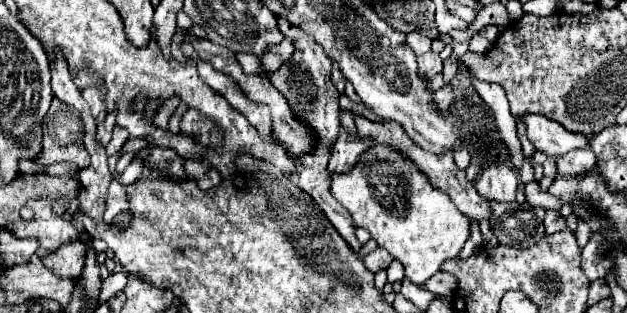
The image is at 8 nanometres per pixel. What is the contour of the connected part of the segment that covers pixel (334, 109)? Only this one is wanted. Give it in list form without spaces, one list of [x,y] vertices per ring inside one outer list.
[[[278,17],[278,29],[290,41],[294,41],[294,59],[290,59],[290,63],[286,63],[286,67],[280,67],[278,73],[272,73],[270,81],[274,85],[278,85],[282,95],[286,95],[288,103],[292,105],[294,115],[298,115],[300,119],[306,119],[308,123],[314,123],[314,129],[324,139],[324,143],[334,143],[338,137],[338,131],[340,131],[340,121],[338,121],[338,113],[340,113],[338,95],[340,93],[336,91],[336,87],[330,79],[332,61],[322,51],[322,47],[314,39],[310,39],[310,35],[306,35],[302,29],[298,29],[290,21]]]

